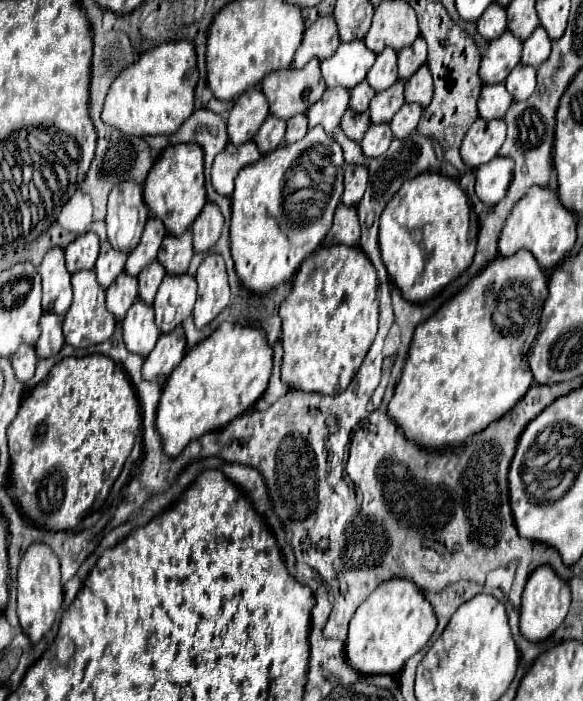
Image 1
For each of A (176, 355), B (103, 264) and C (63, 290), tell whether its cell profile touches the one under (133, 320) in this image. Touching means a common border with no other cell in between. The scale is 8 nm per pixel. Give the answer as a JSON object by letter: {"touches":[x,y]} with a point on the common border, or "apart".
{"A":{"touches":[153,346]},"B":"apart","C":"apart"}

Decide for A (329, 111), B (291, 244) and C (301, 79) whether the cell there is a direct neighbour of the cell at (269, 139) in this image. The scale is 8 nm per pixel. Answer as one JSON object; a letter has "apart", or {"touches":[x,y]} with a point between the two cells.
{"A":"apart","B":{"touches":[272,150]},"C":{"touches":[278,117]}}

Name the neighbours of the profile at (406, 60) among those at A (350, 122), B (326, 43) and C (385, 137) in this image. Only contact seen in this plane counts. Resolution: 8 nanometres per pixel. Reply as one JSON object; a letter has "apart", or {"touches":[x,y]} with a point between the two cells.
{"A":"apart","B":"apart","C":"apart"}

